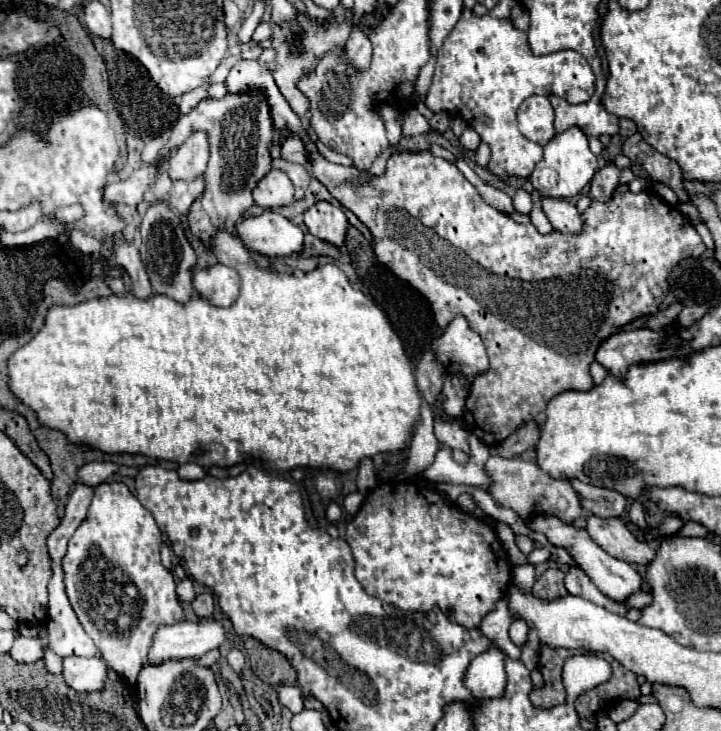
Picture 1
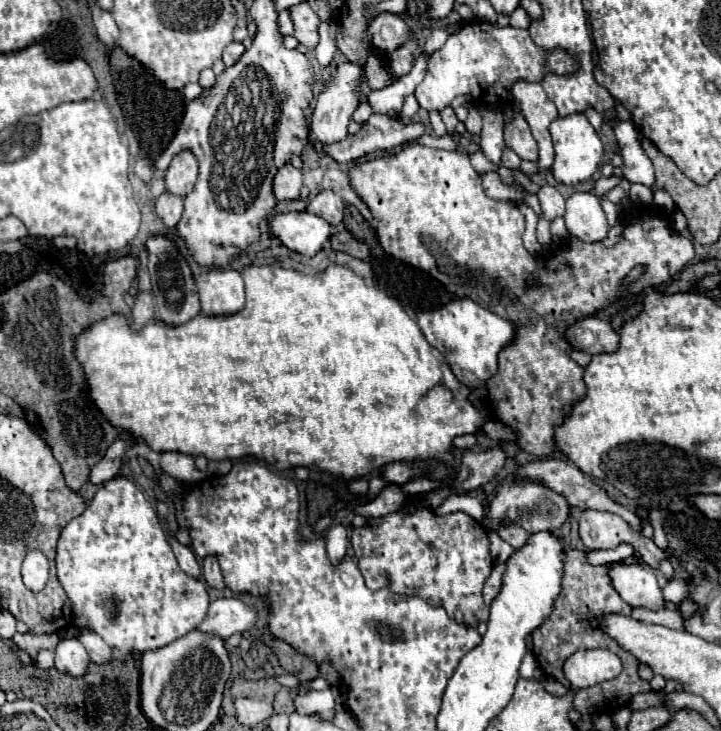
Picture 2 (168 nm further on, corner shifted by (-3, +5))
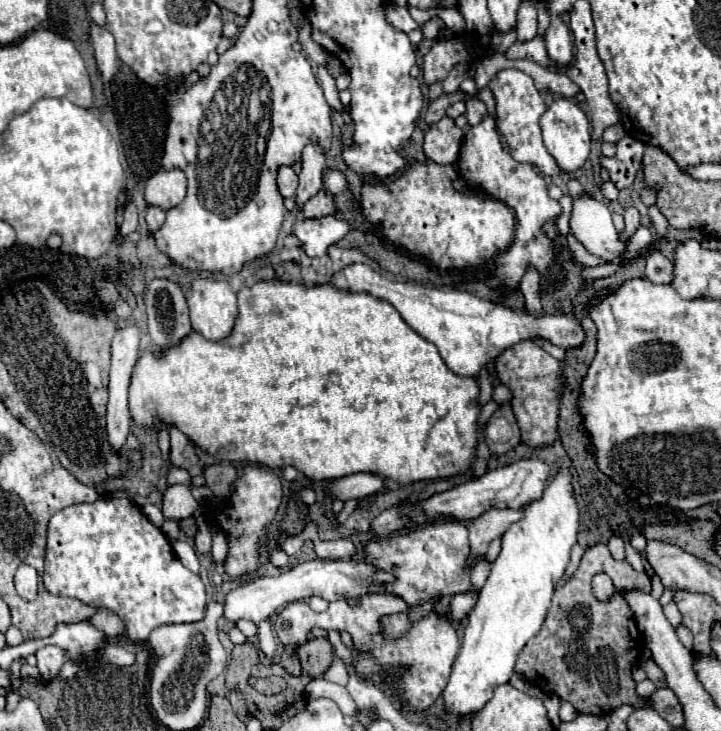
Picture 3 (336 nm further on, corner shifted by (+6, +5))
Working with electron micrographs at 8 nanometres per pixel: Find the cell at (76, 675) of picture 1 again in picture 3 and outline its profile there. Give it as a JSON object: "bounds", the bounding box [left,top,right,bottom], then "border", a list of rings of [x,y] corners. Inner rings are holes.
{"bounds":[36,645,66,681],"border":[[[48,645],[40,651],[36,651],[36,659],[38,659],[38,671],[42,673],[42,677],[46,681],[50,681],[60,673],[62,665],[66,663],[66,649]]]}

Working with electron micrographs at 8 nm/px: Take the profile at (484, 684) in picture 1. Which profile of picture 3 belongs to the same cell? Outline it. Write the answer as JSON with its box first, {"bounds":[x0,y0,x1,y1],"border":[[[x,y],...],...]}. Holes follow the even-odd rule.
{"bounds":[444,469,578,715],"border":[[[560,469],[544,489],[544,497],[524,509],[524,519],[512,523],[502,535],[502,551],[480,589],[480,599],[468,615],[460,655],[452,665],[448,685],[444,687],[444,709],[450,715],[474,715],[492,699],[494,689],[510,681],[522,647],[540,631],[554,585],[562,579],[570,549],[578,537],[578,505],[572,493],[572,477]]]}

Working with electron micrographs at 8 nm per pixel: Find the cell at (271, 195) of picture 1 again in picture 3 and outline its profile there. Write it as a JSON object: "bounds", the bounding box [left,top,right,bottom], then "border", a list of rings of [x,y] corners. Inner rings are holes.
{"bounds":[278,167,298,197],"border":[[[280,167],[278,169],[278,189],[282,197],[294,197],[296,195],[296,187],[298,187],[298,177],[294,173],[292,167]]]}

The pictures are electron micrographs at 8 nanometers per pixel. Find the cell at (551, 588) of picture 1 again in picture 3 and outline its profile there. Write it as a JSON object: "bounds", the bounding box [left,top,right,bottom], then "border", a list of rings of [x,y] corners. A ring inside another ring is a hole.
{"bounds":[516,543,650,715],"border":[[[604,543],[586,549],[576,573],[566,585],[556,589],[544,627],[520,651],[516,671],[544,693],[554,693],[572,703],[578,713],[606,715],[620,705],[646,707],[648,699],[640,699],[634,693],[632,681],[632,665],[642,655],[642,639],[634,615],[618,593],[608,601],[594,597],[592,577],[596,573],[610,575],[616,589],[650,591],[650,577],[634,571],[626,559],[616,561]]]}

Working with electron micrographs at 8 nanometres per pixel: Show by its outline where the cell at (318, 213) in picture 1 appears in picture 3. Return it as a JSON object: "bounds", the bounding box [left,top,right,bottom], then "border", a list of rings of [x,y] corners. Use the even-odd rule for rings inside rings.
{"bounds":[302,191,334,219],"border":[[[318,191],[312,199],[304,203],[302,217],[316,219],[316,217],[326,217],[326,215],[334,215],[334,197],[330,191]]]}

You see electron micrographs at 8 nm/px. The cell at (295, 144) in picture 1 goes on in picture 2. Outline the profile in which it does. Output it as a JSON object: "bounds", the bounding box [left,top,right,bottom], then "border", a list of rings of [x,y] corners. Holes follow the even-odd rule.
{"bounds":[323,113,425,163],"border":[[[373,113],[361,131],[351,133],[347,139],[331,143],[323,149],[325,155],[335,159],[337,163],[353,161],[365,153],[373,151],[391,151],[401,147],[403,143],[411,143],[413,139],[425,133],[425,123],[399,123],[397,117]]]}

